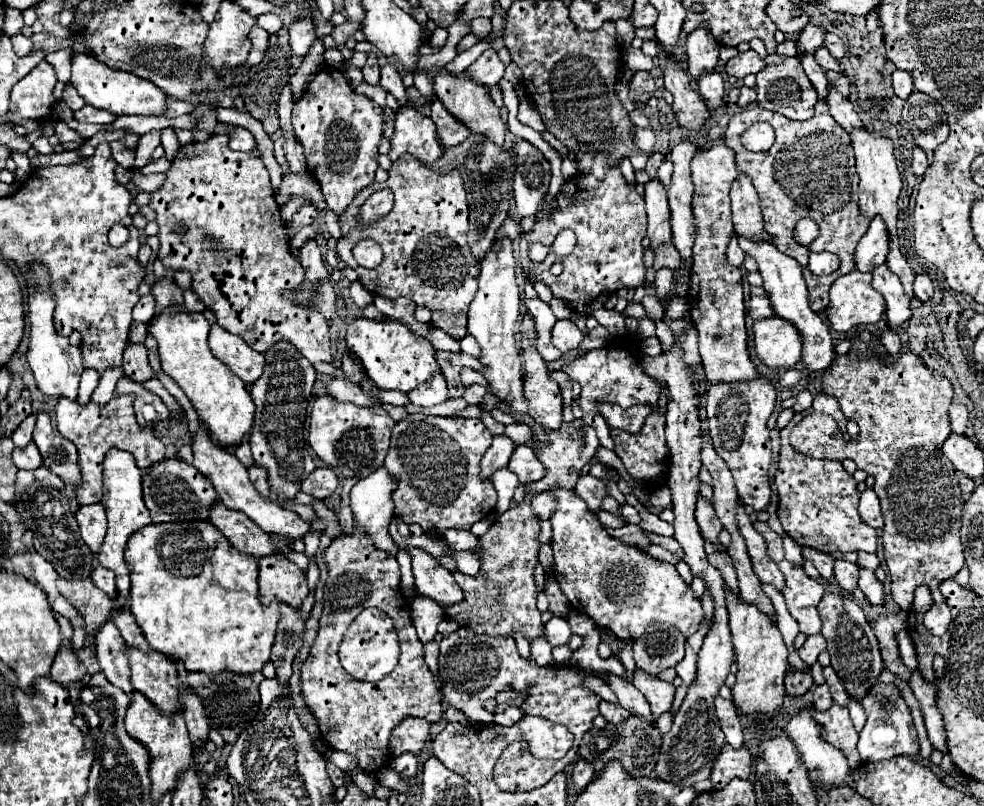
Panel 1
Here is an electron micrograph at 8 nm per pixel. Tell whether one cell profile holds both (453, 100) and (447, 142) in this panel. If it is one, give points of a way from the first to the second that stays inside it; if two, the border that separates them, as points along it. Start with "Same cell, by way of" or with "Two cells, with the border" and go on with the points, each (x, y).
Two cells, with the border (438, 99), (440, 99), (446, 110), (458, 122), (464, 123), (470, 129), (471, 133)

